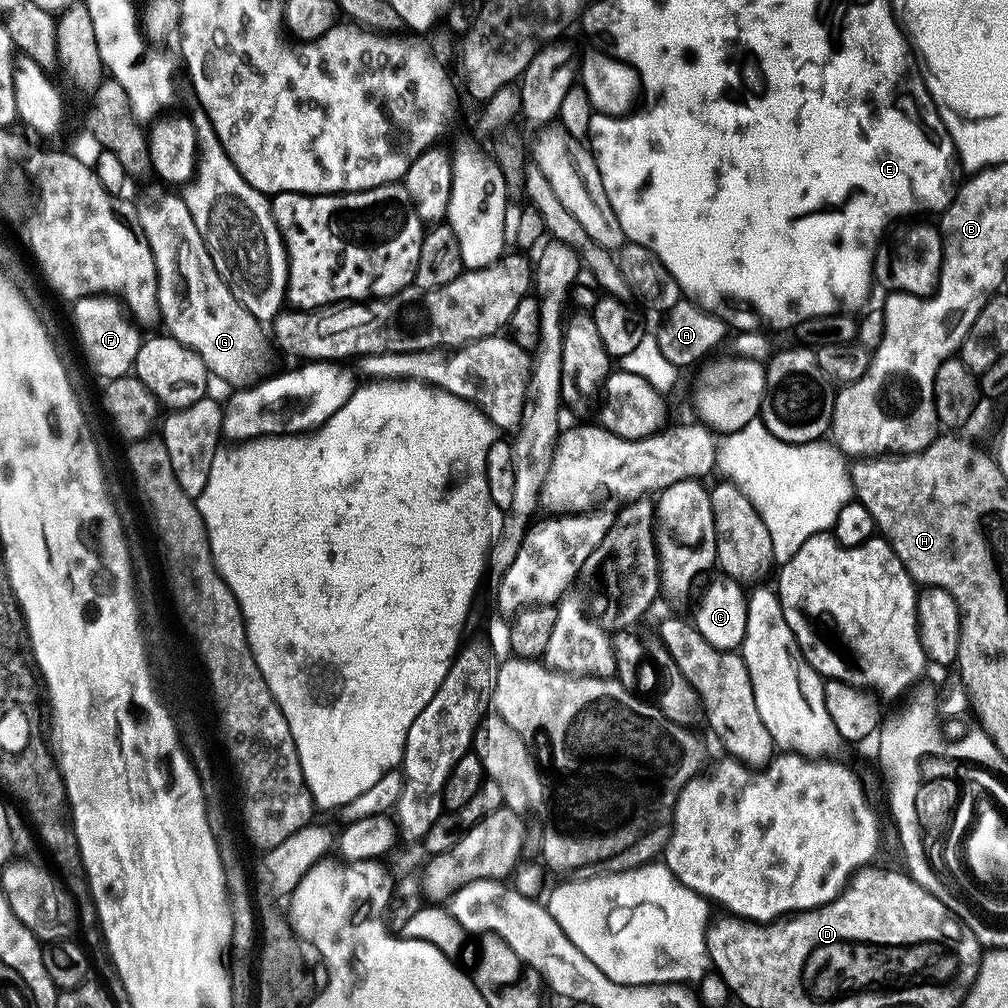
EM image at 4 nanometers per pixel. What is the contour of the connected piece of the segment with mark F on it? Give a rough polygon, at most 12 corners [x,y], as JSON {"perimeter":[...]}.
{"perimeter":[[108,294],[71,301],[79,351],[105,381],[136,366],[142,333]]}

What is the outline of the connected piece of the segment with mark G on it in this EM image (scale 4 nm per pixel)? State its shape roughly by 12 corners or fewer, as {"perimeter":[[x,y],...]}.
{"perimeter":[[183,195],[138,208],[157,273],[184,283],[167,335],[215,379],[269,371],[261,321],[220,277]]}

